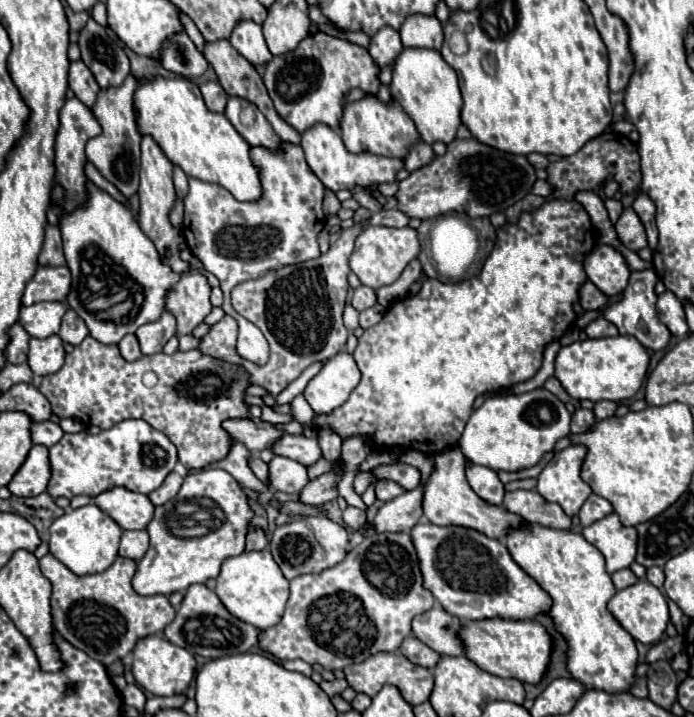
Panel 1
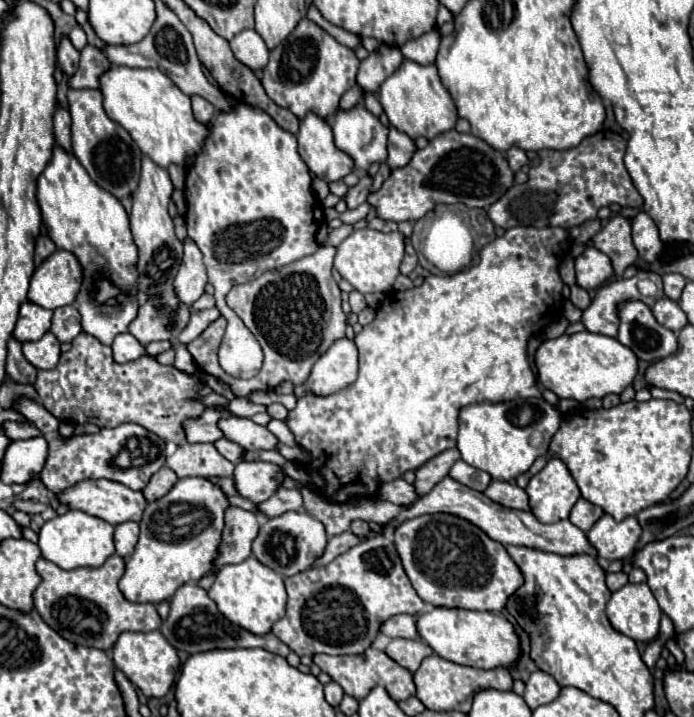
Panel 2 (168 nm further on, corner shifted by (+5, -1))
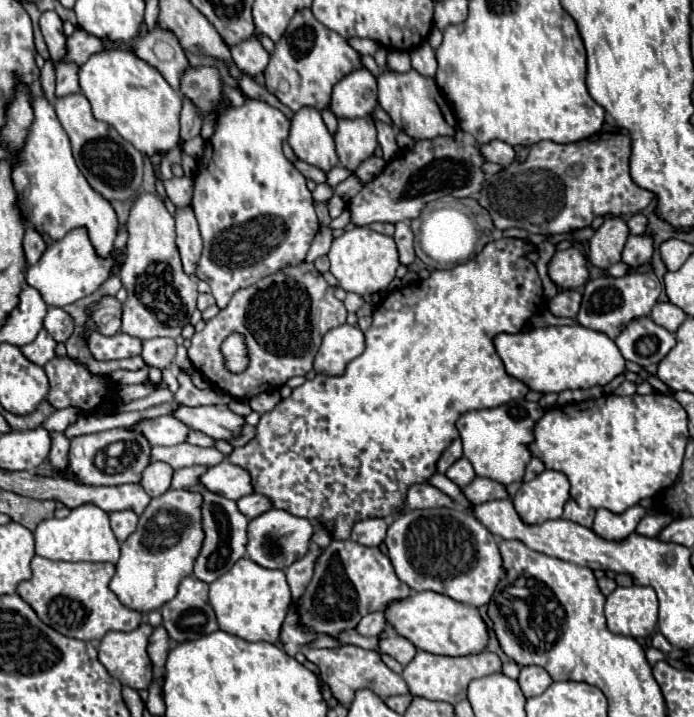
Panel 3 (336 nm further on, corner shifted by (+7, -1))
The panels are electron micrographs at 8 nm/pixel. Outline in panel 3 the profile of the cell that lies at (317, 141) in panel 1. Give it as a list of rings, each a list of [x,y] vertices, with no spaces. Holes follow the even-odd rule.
[[[305,106],[303,110],[295,112],[287,142],[299,160],[317,166],[323,172],[329,172],[339,164],[333,136],[329,134],[319,110],[315,108]]]

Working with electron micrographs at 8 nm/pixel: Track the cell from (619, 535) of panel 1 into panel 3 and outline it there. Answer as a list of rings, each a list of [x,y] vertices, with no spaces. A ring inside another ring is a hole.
[[[631,506],[623,514],[613,514],[613,512],[601,508],[601,510],[597,510],[593,532],[605,540],[621,542],[631,532],[635,532],[635,528],[643,516],[645,516],[645,508],[641,508],[641,506]]]

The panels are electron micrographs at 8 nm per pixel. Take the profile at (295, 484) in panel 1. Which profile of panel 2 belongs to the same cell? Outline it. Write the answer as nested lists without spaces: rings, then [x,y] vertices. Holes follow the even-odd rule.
[[[239,462],[233,470],[237,494],[255,504],[265,502],[279,488],[281,480],[281,468],[269,462]]]

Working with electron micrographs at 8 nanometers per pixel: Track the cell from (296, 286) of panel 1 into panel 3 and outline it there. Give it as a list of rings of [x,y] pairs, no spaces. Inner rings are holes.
[[[301,262],[297,266],[287,266],[277,274],[265,276],[259,282],[241,288],[233,294],[227,310],[221,310],[213,320],[205,324],[201,332],[195,332],[191,338],[189,346],[189,360],[193,362],[195,370],[199,370],[213,386],[219,390],[231,394],[237,400],[251,400],[253,396],[261,392],[269,392],[273,388],[281,388],[289,378],[293,376],[305,376],[313,368],[313,358],[321,346],[323,336],[341,324],[347,322],[347,310],[341,300],[333,296],[333,288],[325,282],[323,274],[315,268],[313,262]],[[231,332],[241,332],[247,338],[247,348],[249,348],[249,368],[243,374],[231,374],[225,370],[223,356],[219,350],[219,344],[225,340],[227,334]]]

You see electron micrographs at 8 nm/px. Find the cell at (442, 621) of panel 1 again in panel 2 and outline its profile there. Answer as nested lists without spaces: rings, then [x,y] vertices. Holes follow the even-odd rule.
[[[397,614],[381,624],[381,634],[389,638],[419,638],[417,628],[415,628],[415,618],[409,614]]]

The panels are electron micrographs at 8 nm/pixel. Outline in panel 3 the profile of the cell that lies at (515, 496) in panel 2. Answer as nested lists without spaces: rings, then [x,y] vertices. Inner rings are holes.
[[[475,478],[471,486],[463,488],[463,494],[471,504],[483,504],[489,500],[509,500],[509,492],[503,484],[491,480],[491,478]]]

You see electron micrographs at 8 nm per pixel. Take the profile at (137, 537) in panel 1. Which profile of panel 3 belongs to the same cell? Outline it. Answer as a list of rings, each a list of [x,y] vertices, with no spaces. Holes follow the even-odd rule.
[[[123,510],[119,514],[111,514],[111,528],[113,528],[113,534],[119,542],[125,542],[133,532],[135,532],[135,526],[137,526],[137,514],[133,510]]]

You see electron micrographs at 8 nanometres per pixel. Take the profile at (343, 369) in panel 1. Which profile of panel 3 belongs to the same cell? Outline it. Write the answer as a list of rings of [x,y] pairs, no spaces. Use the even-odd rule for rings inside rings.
[[[343,324],[323,336],[323,344],[315,356],[313,368],[317,374],[343,376],[347,364],[365,350],[363,332],[355,326]]]

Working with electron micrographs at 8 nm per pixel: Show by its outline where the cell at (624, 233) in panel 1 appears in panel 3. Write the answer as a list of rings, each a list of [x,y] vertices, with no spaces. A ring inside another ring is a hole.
[[[607,218],[589,240],[591,264],[597,268],[609,268],[621,262],[621,252],[625,248],[627,236],[629,228],[623,218]]]

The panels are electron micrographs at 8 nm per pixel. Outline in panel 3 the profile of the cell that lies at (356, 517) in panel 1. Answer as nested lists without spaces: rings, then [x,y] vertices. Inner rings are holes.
[[[367,518],[353,524],[351,540],[363,546],[379,546],[385,538],[385,532],[387,532],[387,526],[383,518]]]

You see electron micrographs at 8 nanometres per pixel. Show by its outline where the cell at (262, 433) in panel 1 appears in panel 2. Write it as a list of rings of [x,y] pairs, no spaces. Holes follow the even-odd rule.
[[[207,408],[201,418],[189,418],[185,422],[185,438],[187,442],[215,442],[223,438],[221,430],[217,428],[217,420],[231,416],[229,412],[217,412],[213,408]]]

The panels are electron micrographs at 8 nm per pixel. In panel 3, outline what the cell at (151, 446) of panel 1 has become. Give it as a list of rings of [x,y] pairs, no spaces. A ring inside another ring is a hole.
[[[115,428],[115,430],[107,430],[107,432],[97,432],[97,434],[83,434],[83,436],[75,436],[71,438],[71,448],[69,448],[69,466],[65,472],[57,472],[57,476],[63,476],[63,474],[71,474],[75,476],[77,480],[81,480],[83,484],[93,484],[93,486],[119,486],[119,484],[127,484],[127,482],[139,482],[141,480],[141,474],[143,470],[147,468],[147,464],[151,462],[151,444],[147,442],[147,438],[143,434],[139,434],[139,430],[127,430],[127,428]],[[117,440],[135,440],[139,446],[141,446],[141,454],[137,456],[137,460],[125,470],[125,472],[119,472],[119,474],[107,474],[105,470],[101,470],[97,464],[95,464],[95,458],[105,452],[105,448],[111,444],[111,442],[117,442]]]

